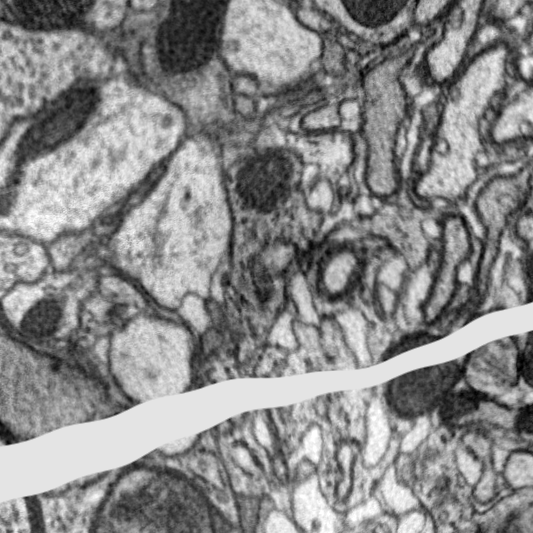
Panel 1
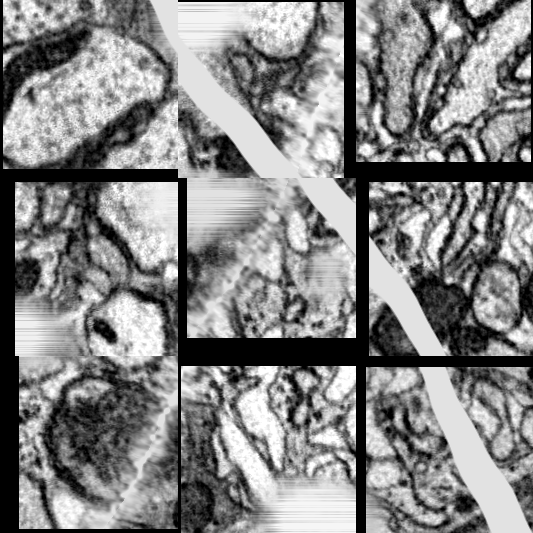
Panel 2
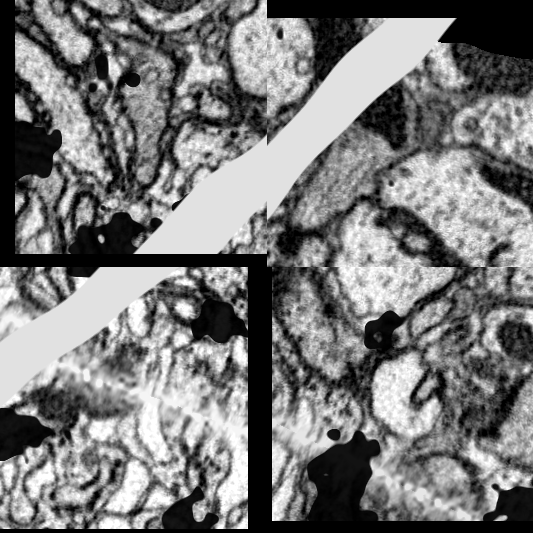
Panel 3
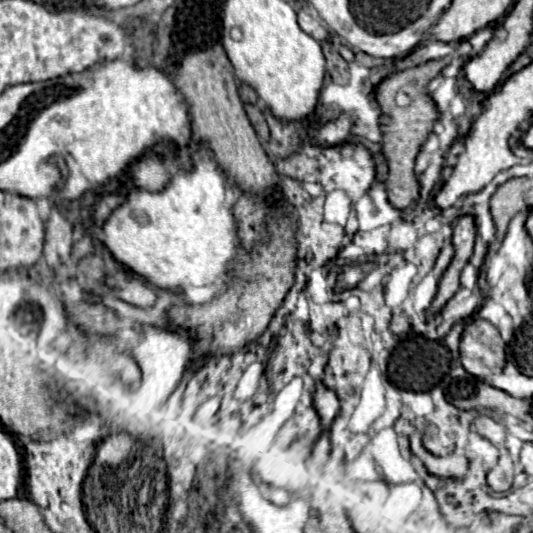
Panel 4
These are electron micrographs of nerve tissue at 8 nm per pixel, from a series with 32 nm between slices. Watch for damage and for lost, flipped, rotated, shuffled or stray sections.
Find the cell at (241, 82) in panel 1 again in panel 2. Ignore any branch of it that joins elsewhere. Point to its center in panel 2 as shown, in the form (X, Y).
(238, 44)

